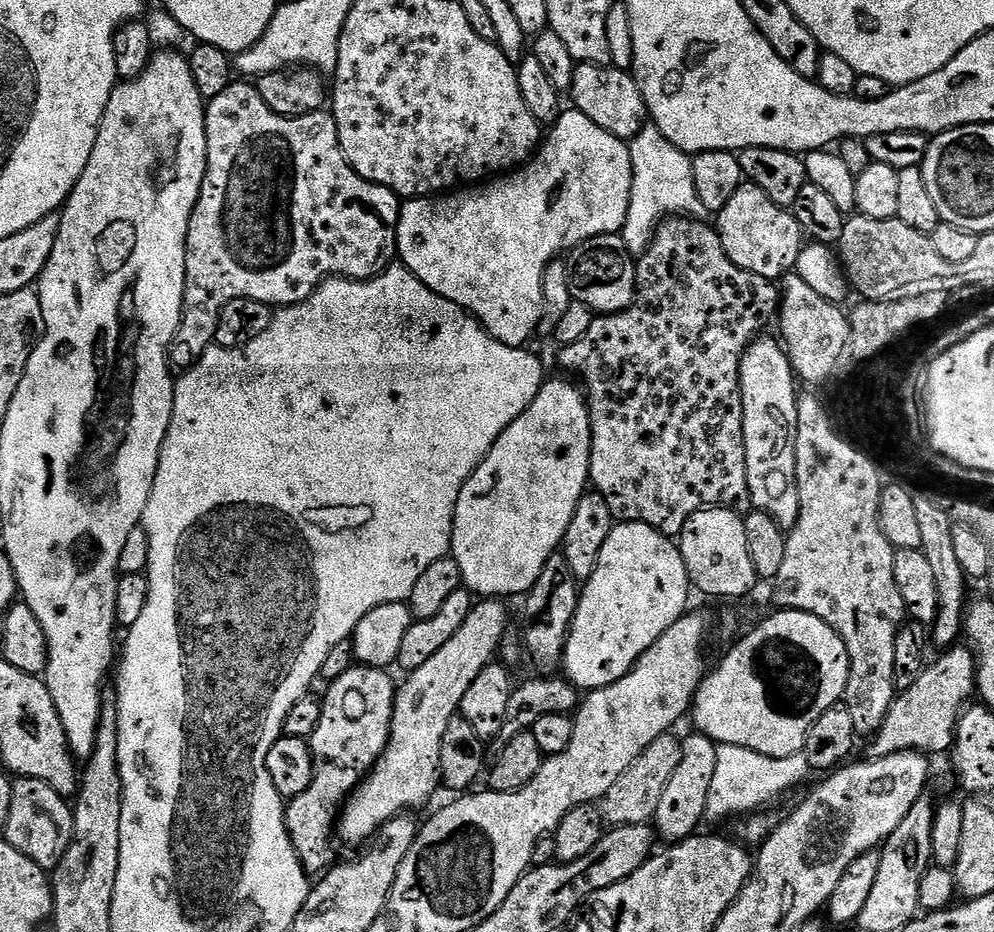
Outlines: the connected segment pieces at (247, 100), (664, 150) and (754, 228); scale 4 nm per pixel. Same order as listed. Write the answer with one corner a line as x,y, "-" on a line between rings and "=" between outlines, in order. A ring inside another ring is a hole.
233,82
226,90
222,90
222,94
218,94
218,98
207,101
204,110
204,129
206,130
208,165
200,197
192,211
186,234
188,253
186,254
186,278
184,279
184,312
180,315
180,325
168,347
169,365
176,370
187,370
197,364
200,355
215,341
218,318
226,302
234,302
234,298
254,298
269,306
301,304
302,301
312,297
313,290
325,278
371,280
372,277
379,276
385,268
389,267
397,255
396,231
400,221
401,197
393,194
386,186
378,186
362,178
349,166
338,142
336,120
327,111
310,112
307,116
279,116
274,110
270,110
270,106
266,106
266,102
262,102
258,90
251,83
=
646,126
628,144
628,149
632,163
632,189
622,235
628,251
639,254
648,249
661,220
667,220
669,216
696,218
704,212
704,207
698,198
698,190
694,190
692,156
674,146
662,130
=
747,182
740,185
734,198
730,198
726,206
722,206
715,217
714,227
734,266
773,282
795,269
800,251
806,244
804,231
800,229
795,215
789,209
770,202
770,198
766,198
766,194
758,190
758,186

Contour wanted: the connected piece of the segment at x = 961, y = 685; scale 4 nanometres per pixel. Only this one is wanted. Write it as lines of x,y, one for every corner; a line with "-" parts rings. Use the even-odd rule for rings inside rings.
952,646
918,674
910,690
900,692
890,706
886,720
871,737
867,755
877,760
899,752
947,753
956,739
960,714
976,691
976,657
968,646
-
968,700
968,701
967,701

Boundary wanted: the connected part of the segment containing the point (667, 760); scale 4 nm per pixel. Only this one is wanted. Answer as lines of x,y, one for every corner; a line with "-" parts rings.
669,734
650,742
650,746
646,746
646,750
642,750
642,754
630,762
626,774
622,774
622,778
610,786
602,801
604,818
609,825
652,824
655,821
662,793
670,783
674,770
678,770
678,762
682,762
682,746
680,740
674,737

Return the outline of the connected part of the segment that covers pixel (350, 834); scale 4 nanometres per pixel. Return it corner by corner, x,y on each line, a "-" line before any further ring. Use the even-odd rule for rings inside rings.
484,598
473,603
470,614
466,617
466,622
462,622
458,634
454,634
454,638
450,638
450,642
446,642
446,646
442,646
442,650
438,650
438,654
434,654
430,662
418,666
418,670
409,672
403,677
404,684
402,680
396,690
392,727
388,729
388,745
379,760
376,761
376,765
372,767
371,772
360,781
356,791
348,797
338,817
339,839
341,836
348,844
360,844
363,840
364,843
371,841
387,820
392,820
395,816
412,810
408,808
422,807
435,794
436,787
438,789
441,787
442,734
446,734
446,726
452,717
459,713
462,694
470,690
474,678
482,674
484,667
493,663
495,656
492,655
495,652
497,655
501,651
502,639
500,638
508,628
508,608
504,604
507,603
500,598

